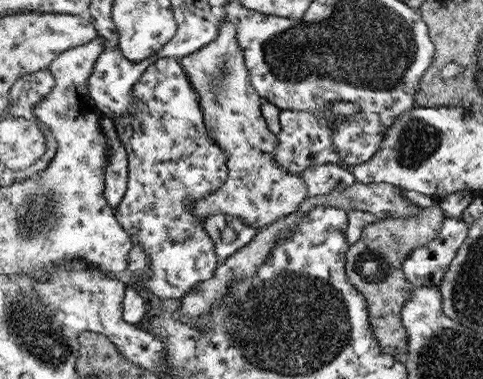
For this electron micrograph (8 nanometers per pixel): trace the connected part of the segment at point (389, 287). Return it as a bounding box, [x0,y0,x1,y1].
[349,205,446,358]

